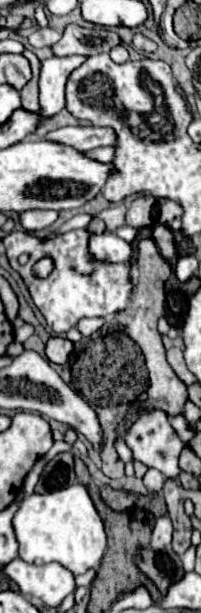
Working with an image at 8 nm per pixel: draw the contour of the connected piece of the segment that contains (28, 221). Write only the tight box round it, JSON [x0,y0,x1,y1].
[20,210,58,232]

